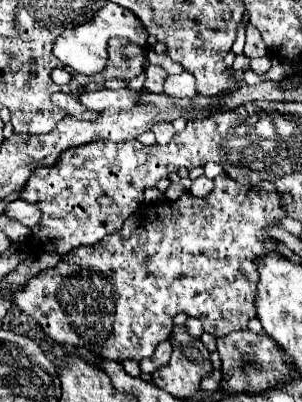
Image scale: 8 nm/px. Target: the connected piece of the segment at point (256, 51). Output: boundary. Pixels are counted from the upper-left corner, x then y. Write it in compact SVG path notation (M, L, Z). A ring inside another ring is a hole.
M248 25L246 27L246 45L244 45L244 51L242 51L248 59L254 59L254 57L262 57L268 53L268 47L264 47L264 41L260 37L260 31L256 31L256 27Z

